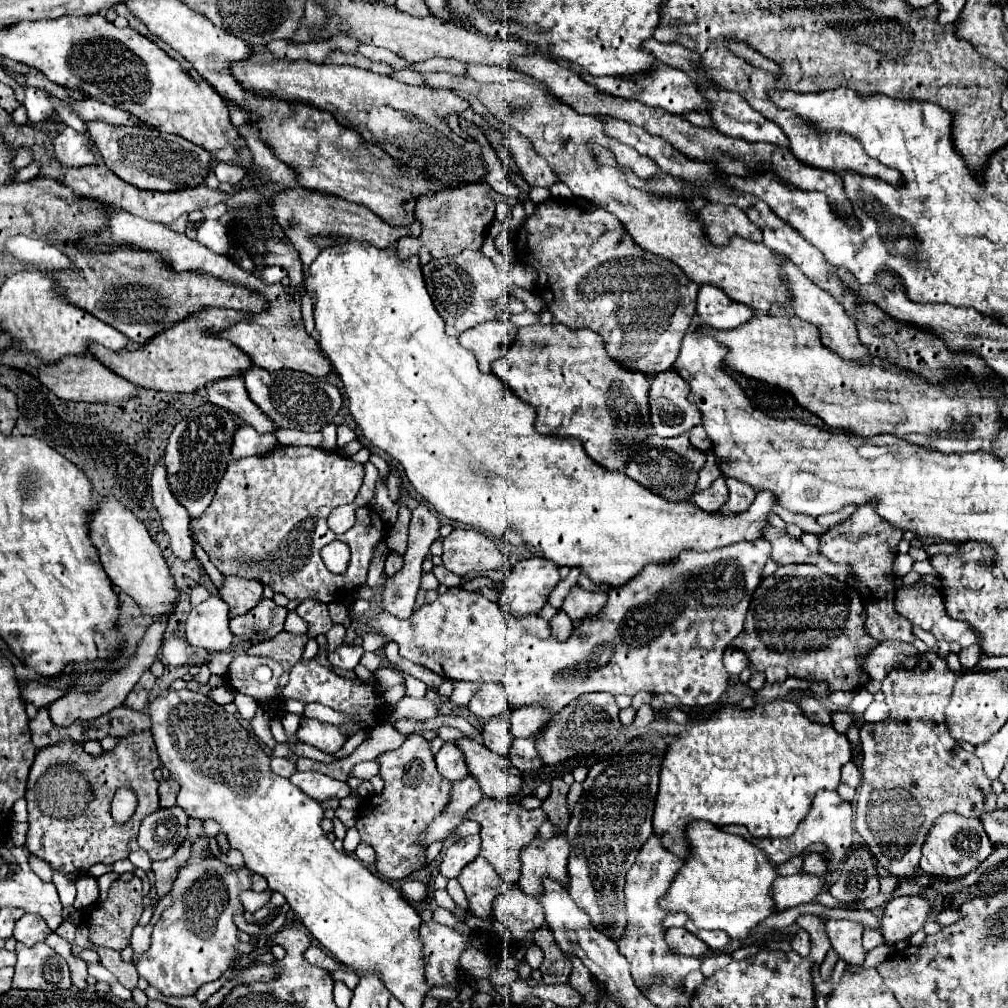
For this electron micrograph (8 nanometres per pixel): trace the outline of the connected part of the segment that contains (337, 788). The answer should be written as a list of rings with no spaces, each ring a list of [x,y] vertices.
[[[297,771],[289,779],[307,797],[313,797],[319,803],[327,801],[327,799],[343,799],[351,793],[347,783],[331,779],[331,777],[327,777],[323,773],[317,773],[317,771]]]

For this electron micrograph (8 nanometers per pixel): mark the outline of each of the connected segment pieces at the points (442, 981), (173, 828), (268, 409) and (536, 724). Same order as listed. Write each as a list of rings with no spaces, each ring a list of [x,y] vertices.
[[[435,921],[421,925],[421,941],[425,945],[425,975],[431,987],[455,985],[461,989],[459,979],[459,955],[471,945],[457,931],[439,925]]]
[[[181,807],[159,809],[143,819],[137,843],[145,849],[151,861],[167,859],[175,853],[187,835],[187,813]]]
[[[251,367],[243,375],[247,393],[251,401],[261,407],[261,411],[277,425],[289,427],[295,425],[303,431],[321,431],[327,423],[333,421],[341,407],[341,393],[339,389],[323,379],[317,379],[307,373],[283,369],[283,371],[267,371],[261,367]]]
[[[547,703],[543,705],[525,705],[523,709],[513,711],[511,727],[515,737],[533,737],[537,729],[545,725],[545,721],[551,715],[551,707]]]

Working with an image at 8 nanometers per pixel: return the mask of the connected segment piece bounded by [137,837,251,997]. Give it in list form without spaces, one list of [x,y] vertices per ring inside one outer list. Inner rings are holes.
[[[203,837],[195,843],[191,861],[179,869],[177,881],[173,885],[173,899],[175,903],[161,915],[161,921],[157,921],[151,937],[151,947],[137,963],[137,971],[141,977],[147,979],[149,985],[157,987],[165,995],[195,995],[195,991],[211,981],[217,981],[229,967],[237,963],[241,953],[235,949],[239,943],[237,937],[237,925],[233,923],[235,911],[241,907],[239,893],[251,889],[251,877],[249,869],[243,867],[239,871],[231,871],[217,855],[213,855],[213,839]]]

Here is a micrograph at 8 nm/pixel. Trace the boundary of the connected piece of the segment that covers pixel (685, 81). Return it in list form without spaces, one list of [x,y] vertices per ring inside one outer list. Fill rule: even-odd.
[[[559,61],[563,67],[575,71],[581,75],[581,79],[593,87],[597,87],[599,91],[603,93],[609,93],[609,95],[615,95],[615,97],[623,97],[623,99],[637,99],[645,105],[651,105],[651,107],[661,107],[669,113],[677,113],[677,115],[683,115],[691,109],[695,111],[707,111],[707,101],[705,97],[697,91],[697,85],[695,81],[691,81],[691,77],[679,69],[673,69],[669,65],[657,65],[655,69],[651,69],[651,73],[647,73],[647,77],[635,77],[635,81],[623,81],[621,77],[591,77],[589,73],[583,73],[583,69],[579,69],[579,65],[571,65],[569,61]]]

